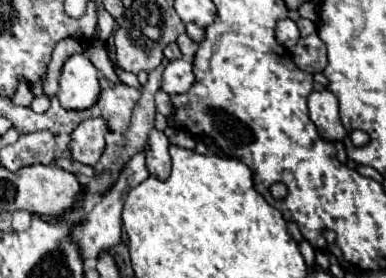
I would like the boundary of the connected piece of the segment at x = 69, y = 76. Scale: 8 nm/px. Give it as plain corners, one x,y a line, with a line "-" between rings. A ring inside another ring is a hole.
85,55
65,61
59,79
59,103
65,109
89,109
99,99
99,71

